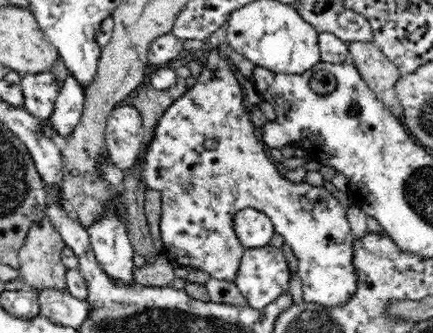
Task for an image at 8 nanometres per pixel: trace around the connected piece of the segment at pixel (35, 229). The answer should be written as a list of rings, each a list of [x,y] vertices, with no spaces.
[[[49,218],[33,222],[28,230],[24,246],[17,252],[19,258],[19,279],[27,289],[42,291],[45,289],[68,290],[65,274],[67,266],[62,262],[61,252],[65,242],[58,231],[50,224]]]

